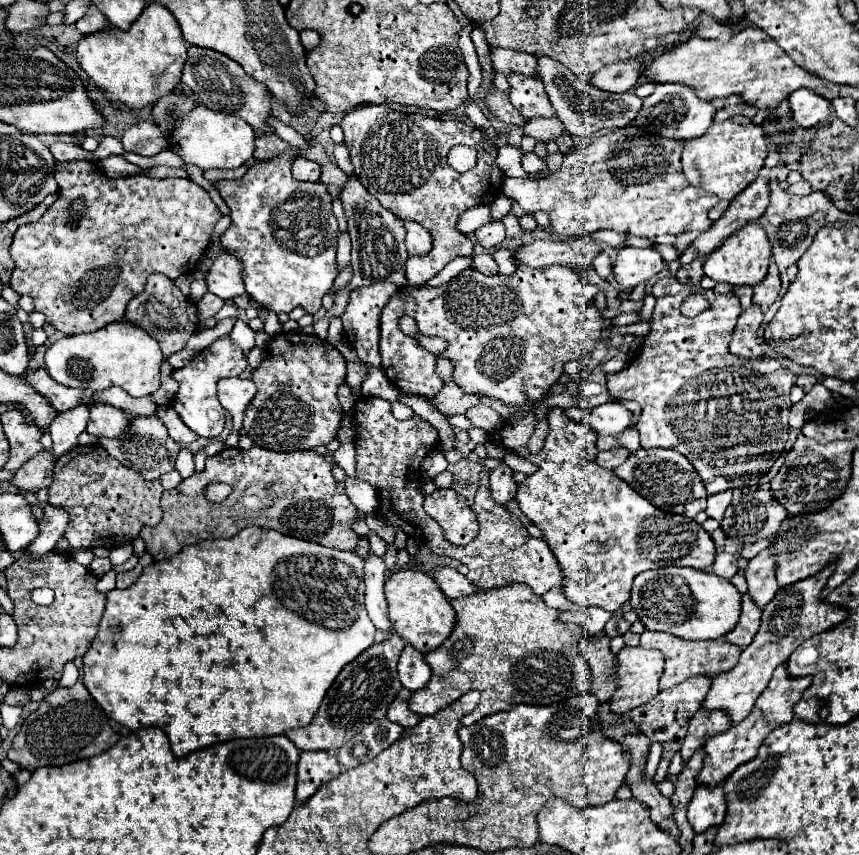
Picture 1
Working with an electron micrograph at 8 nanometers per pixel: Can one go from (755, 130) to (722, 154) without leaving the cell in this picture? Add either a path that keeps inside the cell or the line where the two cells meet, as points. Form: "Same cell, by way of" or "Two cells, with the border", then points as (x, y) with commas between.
Same cell, by way of (735, 139)

